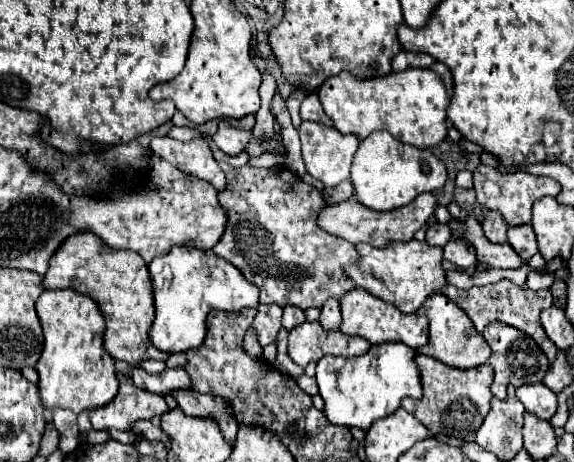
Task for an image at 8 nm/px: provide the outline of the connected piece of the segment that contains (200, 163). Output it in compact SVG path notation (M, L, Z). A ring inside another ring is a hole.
M154 137L150 143L150 149L156 157L168 161L170 165L174 165L176 169L188 175L194 175L198 179L212 183L218 191L226 187L226 177L218 167L218 161L214 159L206 139L198 137L182 143L170 137Z

